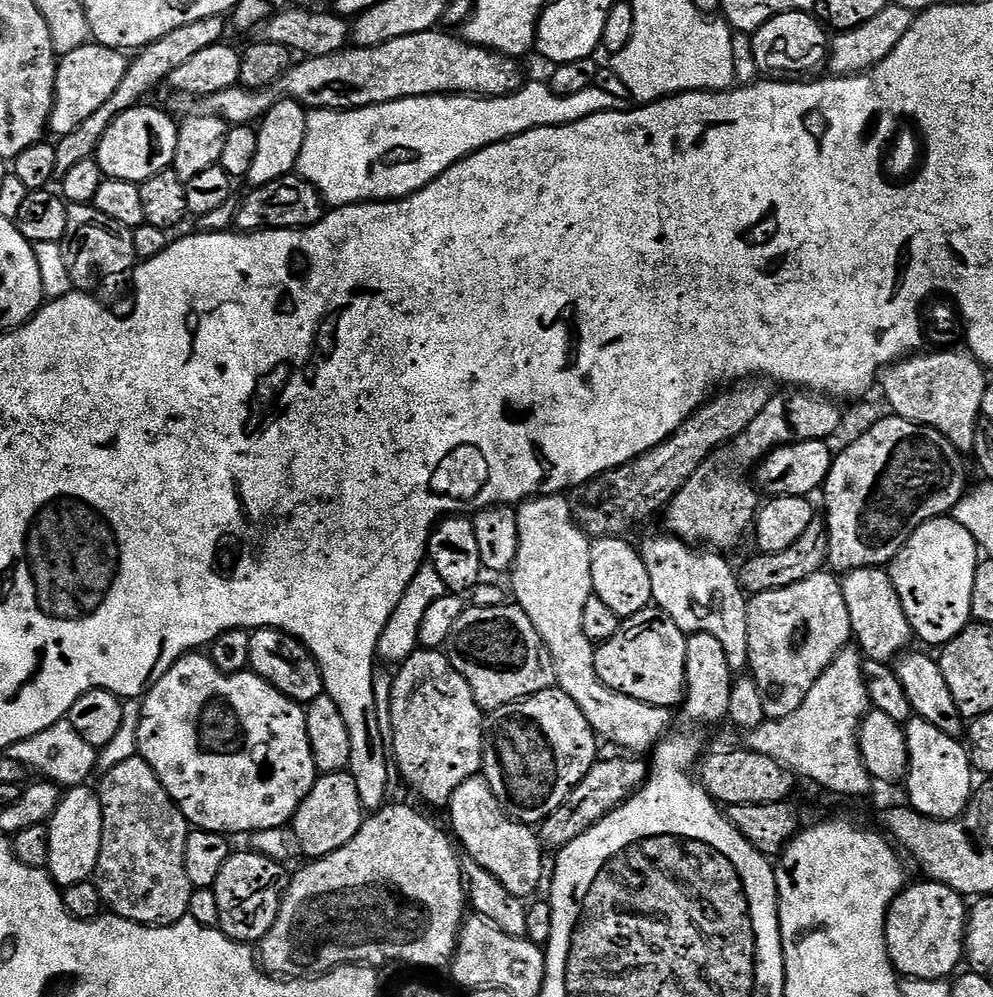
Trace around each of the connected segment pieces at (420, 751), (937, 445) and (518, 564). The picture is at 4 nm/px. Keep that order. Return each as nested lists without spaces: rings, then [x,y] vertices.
[[[417,650],[409,660],[399,665],[396,681],[392,684],[392,701],[386,704],[386,716],[392,719],[390,735],[390,756],[400,776],[434,807],[443,809],[452,801],[454,790],[462,786],[484,766],[485,713],[478,706],[466,678],[454,670],[447,655],[440,650]]]
[[[888,414],[885,420],[880,420],[877,424],[872,424],[857,440],[852,440],[841,452],[835,453],[832,465],[828,471],[828,476],[824,479],[822,495],[824,495],[824,512],[828,522],[828,563],[827,567],[833,573],[843,574],[853,572],[859,568],[879,568],[891,565],[895,556],[902,550],[902,546],[928,520],[934,520],[937,516],[948,516],[952,508],[958,505],[959,500],[969,491],[968,468],[964,465],[965,453],[959,452],[949,440],[938,430],[927,428],[921,424],[910,422],[906,418],[895,414]]]
[[[541,494],[523,501],[516,508],[516,517],[518,558],[514,558],[510,573],[512,592],[516,595],[513,597],[526,618],[534,622],[534,630],[538,630],[542,642],[546,642],[546,650],[550,650],[554,662],[557,685],[578,702],[597,737],[604,739],[605,736],[610,743],[629,748],[632,754],[647,753],[664,739],[673,713],[618,694],[598,678],[594,645],[582,631],[582,610],[593,596],[590,582],[592,540],[576,525],[571,503],[560,494]]]

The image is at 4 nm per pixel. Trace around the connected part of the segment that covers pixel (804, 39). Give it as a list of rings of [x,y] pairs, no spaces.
[[[780,12],[772,16],[770,22],[766,22],[754,33],[752,40],[752,56],[756,64],[764,74],[792,74],[788,72],[804,72],[800,74],[812,74],[815,68],[825,67],[830,51],[830,36],[825,25],[808,12]]]

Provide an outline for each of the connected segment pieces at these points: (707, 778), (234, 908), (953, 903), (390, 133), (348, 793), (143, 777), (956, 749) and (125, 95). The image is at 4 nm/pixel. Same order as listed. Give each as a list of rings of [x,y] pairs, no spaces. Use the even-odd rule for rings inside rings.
[[[747,746],[732,748],[729,752],[712,752],[698,764],[698,779],[713,800],[721,806],[730,804],[785,803],[798,783],[797,777],[781,766],[774,758],[758,754]]]
[[[255,850],[233,851],[232,857],[218,873],[218,882],[212,888],[218,898],[219,929],[232,940],[258,942],[274,926],[278,910],[284,901],[284,890],[290,879],[284,873],[285,865]]]
[[[927,878],[921,881],[921,884],[909,883],[888,906],[888,921],[884,924],[888,957],[901,977],[948,980],[965,959],[964,935],[968,929],[969,905],[965,897],[950,890],[950,886]]]
[[[528,82],[519,92],[513,92],[510,96],[408,96],[404,100],[365,108],[317,108],[308,112],[306,142],[302,142],[302,154],[298,154],[296,172],[303,180],[309,180],[316,186],[328,206],[344,208],[347,204],[367,204],[373,200],[402,200],[422,190],[450,166],[486,146],[509,140],[532,128],[573,124],[603,112],[627,112],[629,107],[629,101],[622,101],[595,86],[579,94],[559,96],[547,83]]]
[[[326,772],[316,777],[316,785],[306,794],[304,801],[298,806],[298,810],[290,817],[290,831],[296,835],[296,842],[301,853],[305,852],[308,858],[319,858],[326,854],[334,854],[358,830],[363,826],[366,819],[366,810],[362,806],[362,798],[358,798],[358,786],[354,786],[354,778],[347,772]]]
[[[139,754],[126,758],[114,770],[103,773],[98,795],[102,806],[102,846],[94,883],[104,899],[105,909],[113,916],[121,916],[135,924],[167,926],[176,924],[188,915],[190,898],[194,891],[186,878],[186,838],[190,831],[188,819],[178,810],[170,794],[162,786],[158,774]]]
[[[919,718],[909,720],[906,725],[906,731],[908,734],[907,803],[911,807],[917,808],[922,815],[932,816],[936,820],[956,819],[956,817],[964,813],[965,808],[972,801],[972,793],[974,791],[974,784],[972,785],[972,776],[974,777],[972,757],[968,755],[965,745],[958,742],[957,737],[948,736],[942,730],[933,728],[932,724],[925,720]]]
[[[224,16],[198,18],[198,22],[186,22],[186,26],[178,26],[178,30],[170,30],[170,34],[162,34],[162,38],[139,49],[131,57],[126,70],[126,78],[122,78],[122,83],[118,86],[118,90],[114,90],[113,96],[99,110],[94,110],[94,114],[90,114],[90,118],[86,118],[86,122],[82,122],[82,126],[78,126],[78,130],[73,130],[72,133],[59,137],[55,141],[54,166],[57,177],[63,178],[77,162],[86,162],[95,157],[98,146],[102,142],[102,134],[106,134],[106,130],[110,130],[114,118],[118,118],[126,110],[137,107],[141,102],[147,101],[144,99],[159,84],[163,85],[167,82],[170,74],[174,74],[174,70],[178,70],[186,62],[190,62],[190,58],[195,58],[201,50],[221,43],[225,39],[224,24],[226,28]]]

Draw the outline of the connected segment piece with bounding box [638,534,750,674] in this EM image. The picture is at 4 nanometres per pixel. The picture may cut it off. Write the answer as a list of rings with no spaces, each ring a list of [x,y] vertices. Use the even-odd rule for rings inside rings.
[[[671,534],[652,536],[649,540],[639,541],[640,556],[646,562],[646,570],[650,570],[650,586],[655,607],[660,608],[670,618],[674,618],[674,626],[685,634],[701,632],[718,638],[726,653],[726,662],[732,667],[733,673],[740,674],[748,668],[750,654],[750,634],[748,633],[748,601],[740,577],[723,560],[721,553],[716,550],[701,550]]]

